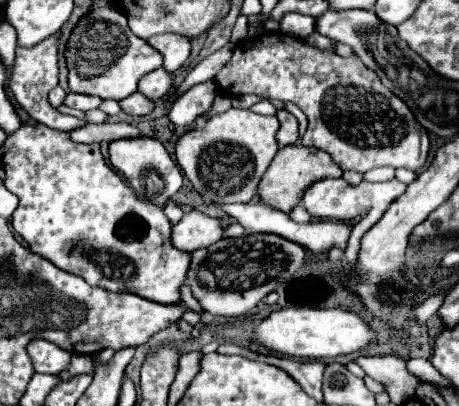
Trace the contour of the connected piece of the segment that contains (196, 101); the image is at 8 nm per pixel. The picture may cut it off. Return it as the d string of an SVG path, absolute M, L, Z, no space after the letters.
M213 80L193 86L191 90L187 90L183 96L179 96L175 100L175 104L171 106L171 110L167 114L169 120L175 126L191 126L195 122L195 118L199 118L203 112L209 110L217 92L219 92L219 88L215 86Z

